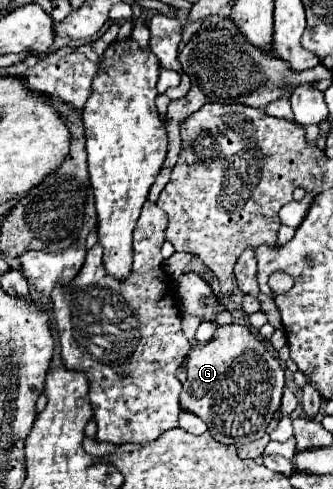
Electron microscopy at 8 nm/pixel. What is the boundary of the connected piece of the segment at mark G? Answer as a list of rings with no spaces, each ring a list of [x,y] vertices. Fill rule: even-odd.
[[[231,323],[223,325],[215,331],[211,341],[197,343],[187,355],[187,381],[183,383],[183,391],[179,397],[179,405],[185,411],[201,417],[215,439],[227,445],[241,447],[265,435],[267,425],[273,419],[273,413],[281,405],[281,395],[285,387],[285,375],[281,363],[269,353],[263,341],[259,341],[247,327]]]

